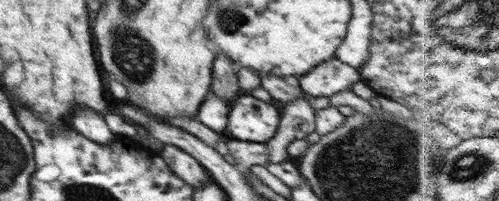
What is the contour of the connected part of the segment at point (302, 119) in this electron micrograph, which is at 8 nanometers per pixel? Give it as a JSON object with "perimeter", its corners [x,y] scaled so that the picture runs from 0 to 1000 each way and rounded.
{"perimeter":[[[607,463],[603,478],[561,527],[559,652],[531,716],[539,721],[543,811],[577,796],[575,726],[591,697],[605,697],[629,652],[633,542],[629,488]]]}

